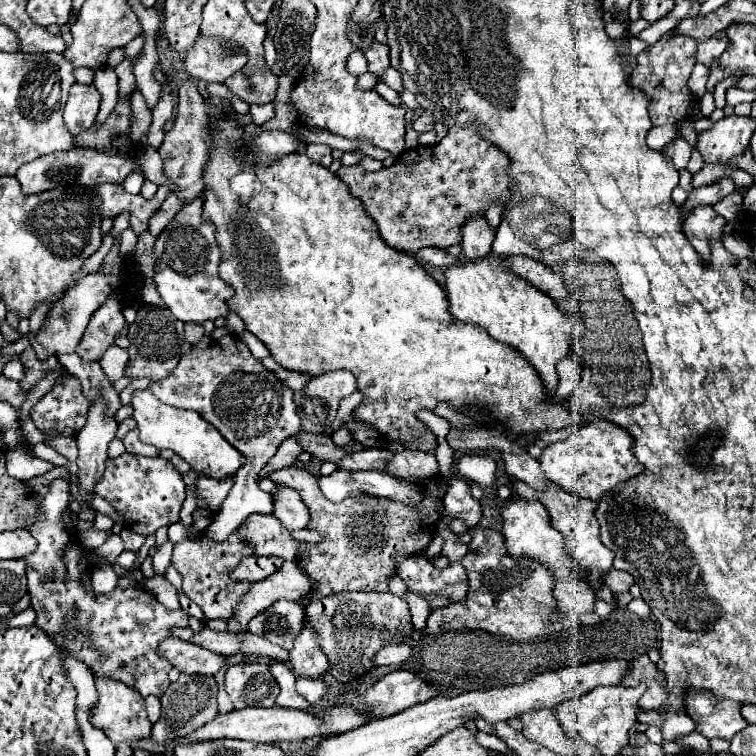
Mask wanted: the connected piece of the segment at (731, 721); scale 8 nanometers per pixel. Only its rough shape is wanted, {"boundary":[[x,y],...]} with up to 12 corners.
{"boundary":[[689,691],[687,713],[707,739],[729,741],[749,725],[741,703]]}

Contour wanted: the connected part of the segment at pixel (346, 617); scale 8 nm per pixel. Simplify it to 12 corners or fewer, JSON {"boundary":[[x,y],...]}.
{"boundary":[[335,593],[305,607],[329,673],[377,669],[385,627],[409,627],[393,593]]}

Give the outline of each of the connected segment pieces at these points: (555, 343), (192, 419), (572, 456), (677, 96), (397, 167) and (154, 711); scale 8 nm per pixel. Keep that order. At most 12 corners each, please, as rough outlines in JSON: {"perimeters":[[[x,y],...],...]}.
{"perimeters":[[[501,267],[445,269],[449,311],[517,349],[547,393],[571,319]],[[149,389],[131,405],[141,439],[197,475],[233,477],[245,457],[195,411]],[[607,419],[547,445],[541,471],[601,501],[641,473],[633,437]],[[659,39],[631,83],[651,97],[655,127],[691,119],[697,41]],[[475,127],[375,173],[341,167],[383,241],[461,243],[509,201],[509,157]],[[147,697],[147,715],[155,723],[161,715],[159,699]]]}

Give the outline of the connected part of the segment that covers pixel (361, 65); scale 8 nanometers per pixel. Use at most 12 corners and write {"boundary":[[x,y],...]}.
{"boundary":[[353,51],[347,71],[359,77],[367,69],[367,59],[361,51]]}

